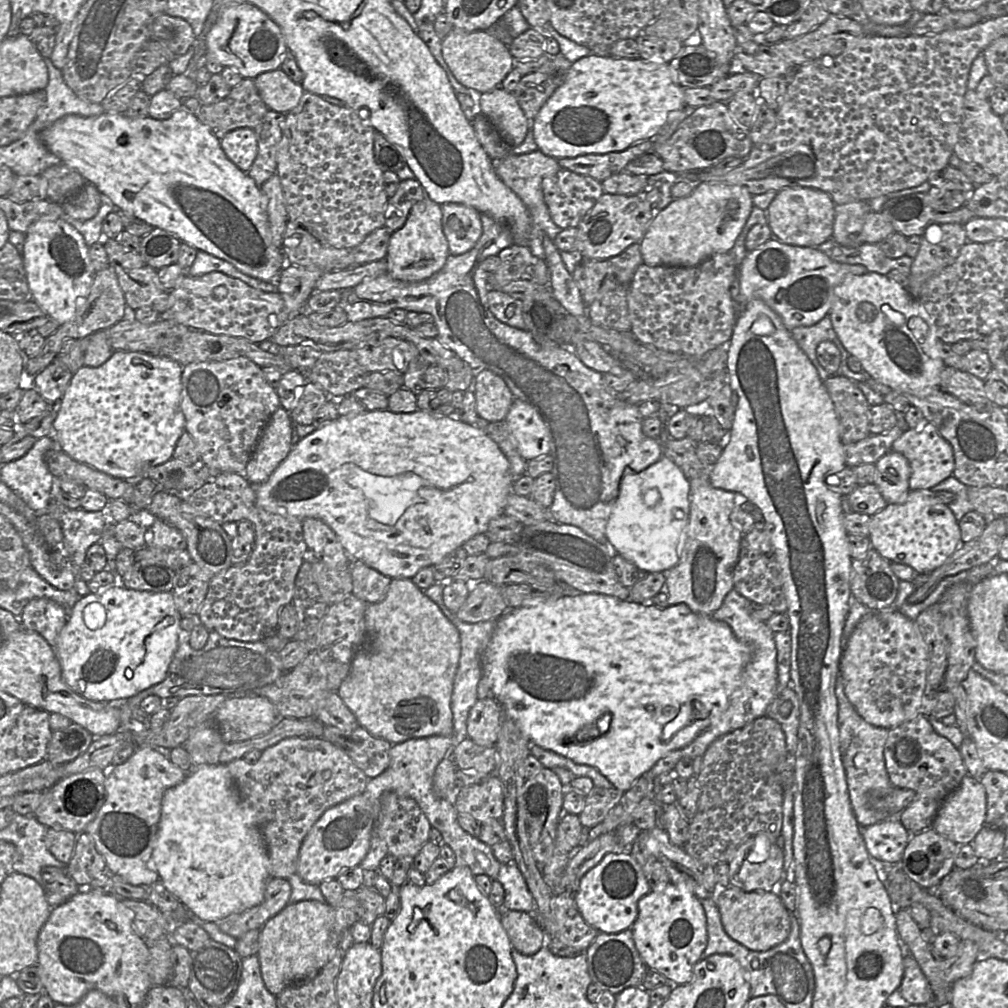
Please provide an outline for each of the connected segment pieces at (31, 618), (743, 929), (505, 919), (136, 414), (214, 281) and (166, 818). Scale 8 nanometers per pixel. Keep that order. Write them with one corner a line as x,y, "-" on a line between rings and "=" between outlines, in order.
34,598
24,607
20,622
22,628
36,631
55,648
68,616
69,612
59,603
48,598
=
737,887
717,890
716,904
726,933
753,951
766,951
784,942
791,930
791,912
776,891
745,892
=
497,907
500,917
511,945
524,955
537,953
543,945
548,945
548,937
537,924
534,914
=
114,351
99,367
82,366
73,374
57,405
53,437
57,446
74,460
114,478
137,484
150,467
170,460
185,431
181,409
183,365
162,355
=
210,272
199,277
184,275
176,287
170,291
170,312
168,317
163,318
170,318
190,329
215,335
244,338
259,344
270,339
289,320
289,310
282,296
276,290
263,292
247,285
240,279
230,277
221,272
=
199,765
186,773
183,782
169,788
163,795
151,865
165,888
192,915
203,921
217,922
264,900
266,885
271,878
267,849
256,823
256,813
239,794
227,765

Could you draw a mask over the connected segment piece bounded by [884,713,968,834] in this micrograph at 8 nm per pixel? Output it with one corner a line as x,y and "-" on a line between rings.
923,713
889,729
884,757
891,783
895,787
911,789
915,792
913,801
899,814
901,823
911,834
932,827
944,799
968,774
960,749
938,734

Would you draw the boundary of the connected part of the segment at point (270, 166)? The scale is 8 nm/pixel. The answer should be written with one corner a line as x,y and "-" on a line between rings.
269,110
254,129
257,138
257,156
247,172
261,187
276,173
277,150
282,139
286,114

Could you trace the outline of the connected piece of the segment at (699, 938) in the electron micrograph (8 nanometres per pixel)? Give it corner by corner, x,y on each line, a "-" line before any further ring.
667,883
650,890
638,901
638,915
631,926
635,947
647,968
665,976
671,984
685,984
707,946
707,927
701,901
686,884

